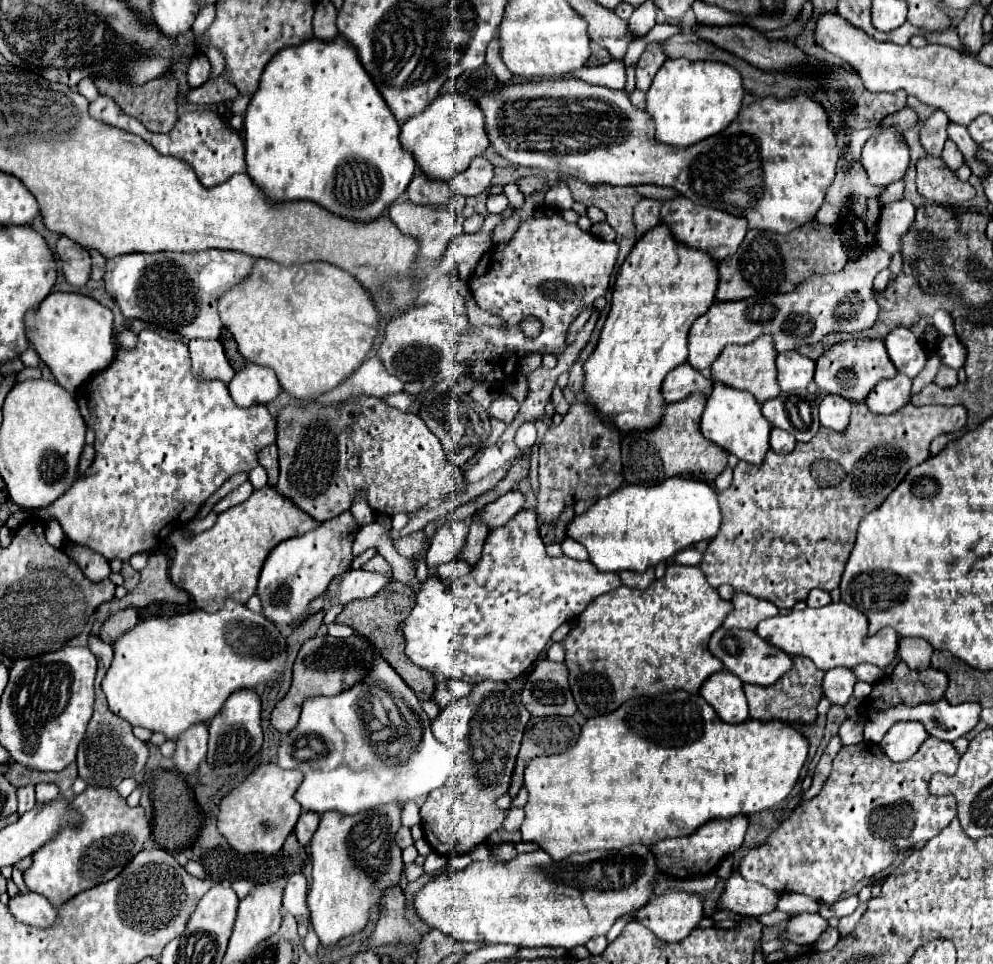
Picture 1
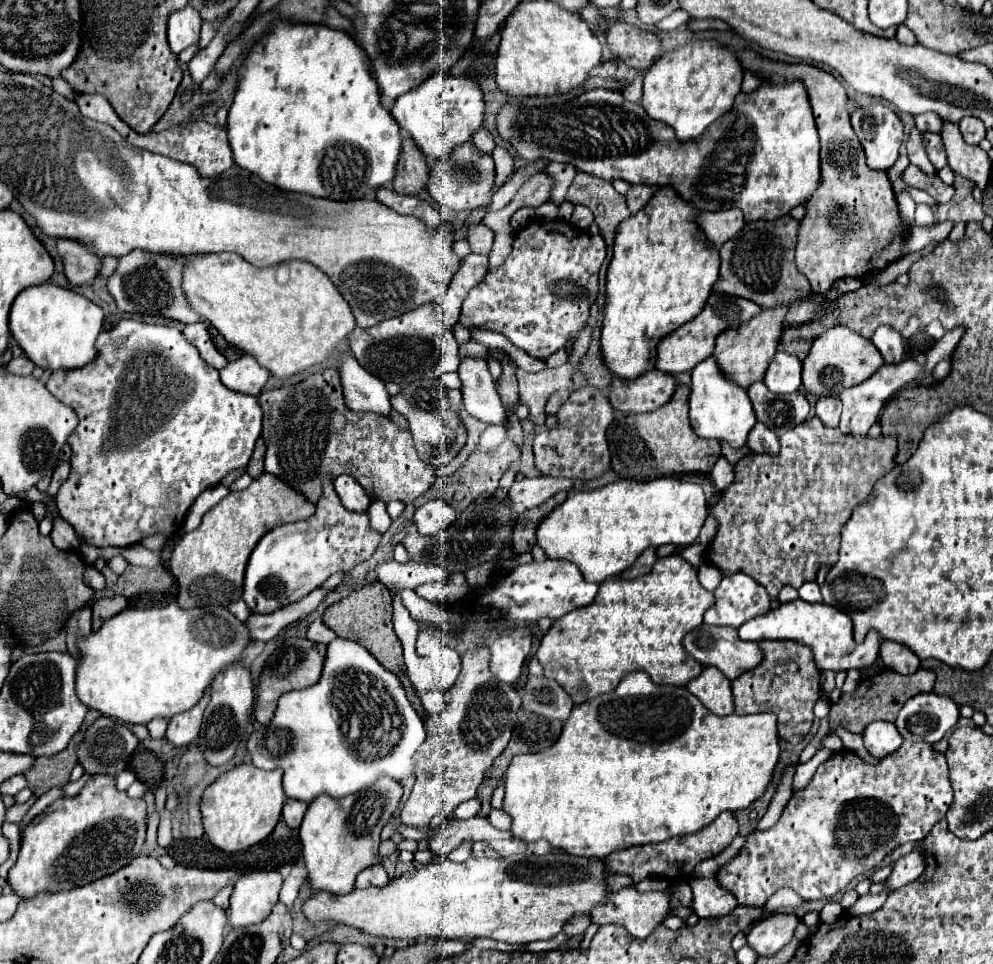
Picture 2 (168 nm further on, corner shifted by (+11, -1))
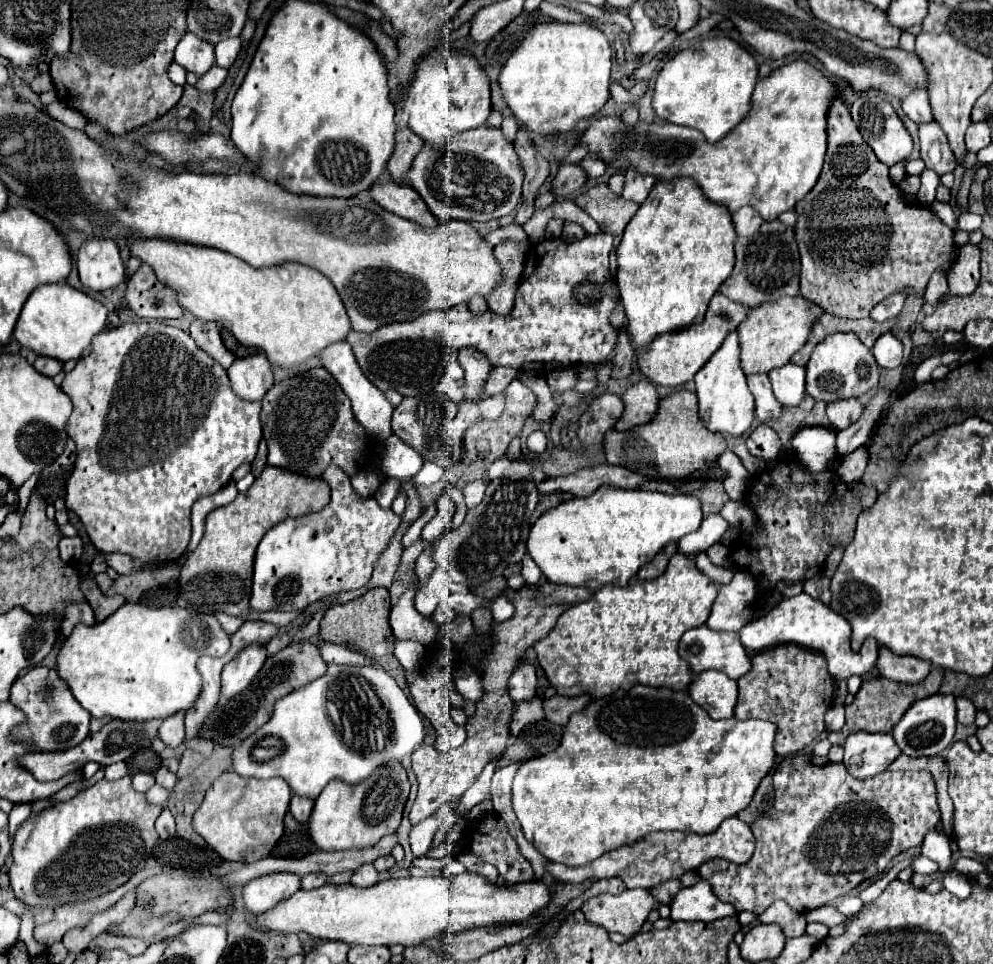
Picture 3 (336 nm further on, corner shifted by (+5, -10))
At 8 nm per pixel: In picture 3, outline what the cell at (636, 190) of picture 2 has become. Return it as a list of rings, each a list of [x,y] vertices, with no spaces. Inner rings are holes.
[[[629,170],[625,174],[623,198],[641,204],[641,202],[645,202],[645,198],[649,196],[649,192],[651,192],[653,186],[655,186],[655,178],[653,176],[645,176],[645,174],[639,174],[639,172]]]

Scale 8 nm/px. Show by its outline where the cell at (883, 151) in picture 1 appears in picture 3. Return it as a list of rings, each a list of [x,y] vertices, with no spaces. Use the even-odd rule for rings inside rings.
[[[859,96],[853,104],[851,104],[851,116],[863,136],[863,140],[873,148],[875,156],[887,164],[893,166],[897,162],[903,162],[909,158],[911,150],[913,150],[913,140],[907,132],[907,128],[903,126],[903,122],[899,120],[899,116],[895,114],[893,106],[883,98],[883,96]]]

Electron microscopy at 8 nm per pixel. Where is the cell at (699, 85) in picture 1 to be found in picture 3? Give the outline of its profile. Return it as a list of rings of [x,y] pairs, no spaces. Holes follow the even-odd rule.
[[[709,38],[679,50],[665,62],[653,88],[653,110],[659,118],[697,128],[707,142],[721,140],[749,112],[749,98],[757,84],[755,58],[731,38]]]

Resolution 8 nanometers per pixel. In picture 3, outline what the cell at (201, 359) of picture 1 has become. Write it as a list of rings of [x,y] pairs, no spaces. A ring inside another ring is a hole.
[[[193,320],[191,328],[189,328],[191,338],[195,340],[195,344],[205,350],[215,362],[219,362],[225,370],[233,364],[233,354],[227,352],[227,348],[221,342],[221,334],[215,322],[201,322],[201,320]]]

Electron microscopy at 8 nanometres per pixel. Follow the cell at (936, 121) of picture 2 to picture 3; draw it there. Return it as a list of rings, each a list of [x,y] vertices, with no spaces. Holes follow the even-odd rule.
[[[913,90],[907,98],[903,98],[903,112],[915,122],[915,124],[923,124],[923,122],[933,122],[933,112],[929,110],[929,98],[925,94],[925,90]]]

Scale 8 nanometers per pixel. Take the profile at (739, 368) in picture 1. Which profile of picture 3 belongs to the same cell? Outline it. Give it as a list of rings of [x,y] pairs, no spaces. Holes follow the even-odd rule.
[[[803,296],[797,298],[779,298],[775,302],[765,302],[759,308],[753,308],[749,316],[737,326],[739,348],[741,348],[741,368],[749,374],[767,374],[773,368],[779,368],[789,362],[789,358],[805,344],[807,334],[813,322],[823,314],[823,310],[805,300]]]

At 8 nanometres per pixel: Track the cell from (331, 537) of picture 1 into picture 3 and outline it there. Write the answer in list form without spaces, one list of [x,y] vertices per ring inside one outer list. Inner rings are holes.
[[[329,466],[323,474],[323,480],[331,488],[331,502],[321,512],[283,520],[263,536],[257,548],[257,554],[255,554],[251,610],[255,612],[269,612],[269,610],[299,612],[305,606],[313,604],[315,600],[321,600],[335,592],[363,588],[371,578],[375,562],[387,550],[389,540],[395,536],[401,524],[401,516],[397,516],[393,510],[383,510],[375,502],[375,498],[361,500],[357,494],[353,494],[349,476],[341,468]]]

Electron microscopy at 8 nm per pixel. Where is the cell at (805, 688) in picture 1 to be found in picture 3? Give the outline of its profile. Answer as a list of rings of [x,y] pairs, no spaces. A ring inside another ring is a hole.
[[[789,644],[763,650],[751,662],[751,672],[739,680],[735,718],[771,720],[777,726],[775,752],[779,756],[795,756],[825,730],[823,716],[833,700],[833,678],[827,672],[827,662],[815,650]]]

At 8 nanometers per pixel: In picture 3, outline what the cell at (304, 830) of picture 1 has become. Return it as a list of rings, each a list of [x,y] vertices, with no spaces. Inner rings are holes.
[[[293,796],[293,798],[291,798],[289,812],[293,814],[293,818],[297,818],[297,822],[307,822],[311,810],[313,810],[313,800],[309,800],[309,798],[299,798],[299,796]]]

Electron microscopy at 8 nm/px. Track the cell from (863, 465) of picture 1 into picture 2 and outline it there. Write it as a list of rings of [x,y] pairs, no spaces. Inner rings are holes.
[[[817,417],[783,431],[779,443],[781,451],[777,455],[753,453],[735,465],[735,481],[723,491],[719,503],[711,507],[719,529],[707,551],[707,561],[719,567],[723,575],[737,571],[747,573],[755,577],[771,597],[777,597],[779,589],[785,585],[799,589],[805,581],[815,581],[823,563],[835,565],[843,525],[853,509],[869,497],[875,481],[895,467],[893,459],[897,453],[895,437],[851,437],[839,433],[839,429],[825,427]]]

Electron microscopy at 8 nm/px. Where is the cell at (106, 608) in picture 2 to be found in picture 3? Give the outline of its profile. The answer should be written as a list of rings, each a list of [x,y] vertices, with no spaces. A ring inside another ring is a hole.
[[[81,578],[81,590],[83,590],[89,606],[93,608],[97,622],[103,622],[105,618],[109,618],[117,608],[121,608],[121,606],[127,602],[127,600],[125,600],[123,596],[119,596],[119,594],[117,594],[117,596],[105,596],[105,594],[97,588],[95,580],[91,580],[91,578]]]

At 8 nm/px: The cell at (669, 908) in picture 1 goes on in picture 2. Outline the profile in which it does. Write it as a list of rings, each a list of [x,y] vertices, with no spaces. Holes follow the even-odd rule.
[[[629,885],[629,887],[623,887],[619,891],[611,893],[605,903],[595,905],[595,909],[591,913],[591,919],[597,925],[607,925],[607,923],[623,925],[631,935],[647,937],[651,933],[651,929],[655,929],[655,925],[661,925],[661,921],[669,915],[669,897],[671,897],[669,889],[659,891],[659,893],[655,893],[655,891],[639,893],[633,885]]]

